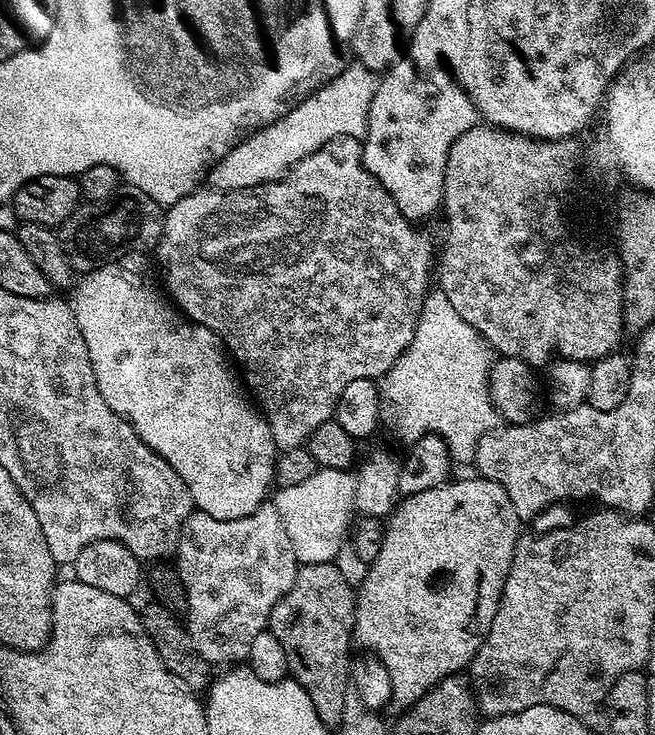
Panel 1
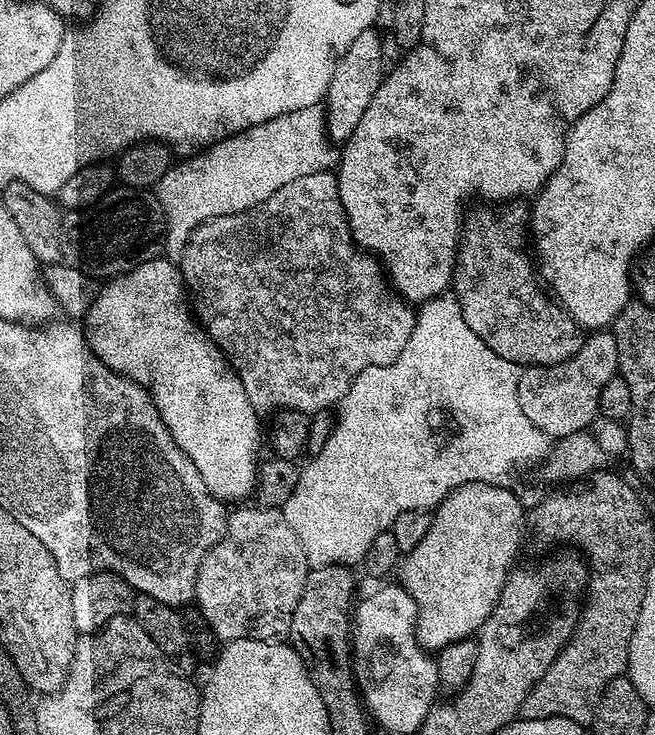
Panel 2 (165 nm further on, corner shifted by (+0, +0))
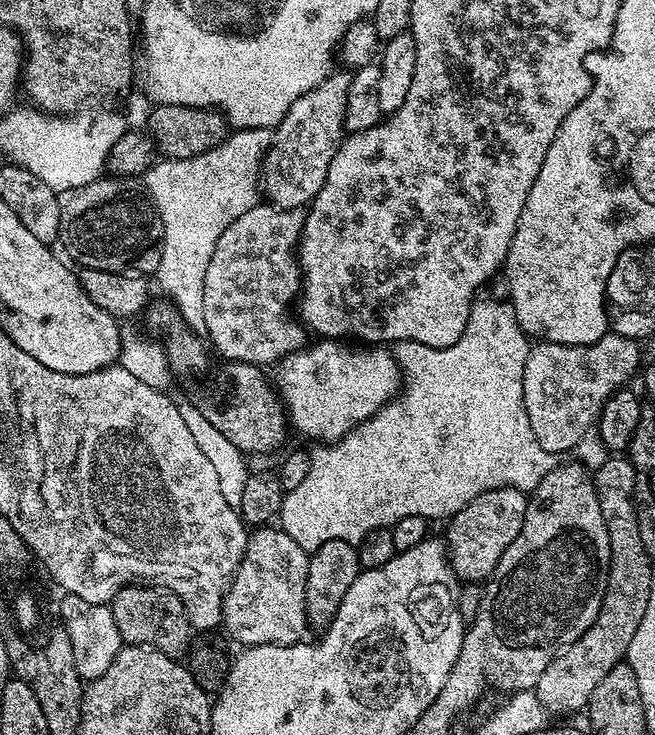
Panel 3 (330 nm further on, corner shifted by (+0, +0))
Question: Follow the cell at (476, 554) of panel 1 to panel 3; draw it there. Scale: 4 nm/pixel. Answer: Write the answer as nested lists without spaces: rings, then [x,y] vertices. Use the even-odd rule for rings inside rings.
[[[495,488],[470,502],[456,516],[451,517],[446,535],[446,547],[452,561],[452,571],[456,574],[457,581],[460,582],[484,582],[492,575],[498,566],[506,546],[518,538],[518,530],[522,530],[522,522],[526,518],[529,497],[517,490],[517,488]]]

